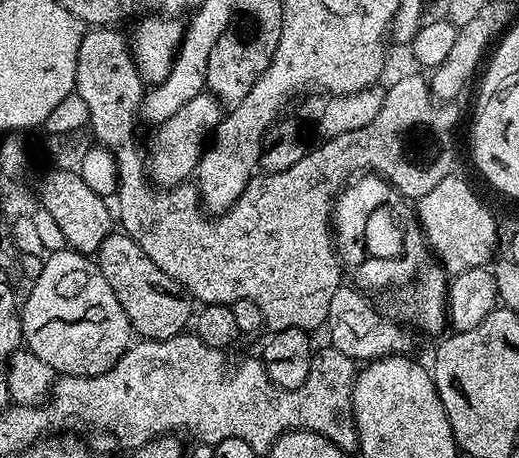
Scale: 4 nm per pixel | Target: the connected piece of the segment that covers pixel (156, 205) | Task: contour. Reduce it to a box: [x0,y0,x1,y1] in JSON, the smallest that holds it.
[74,28,458,332]

